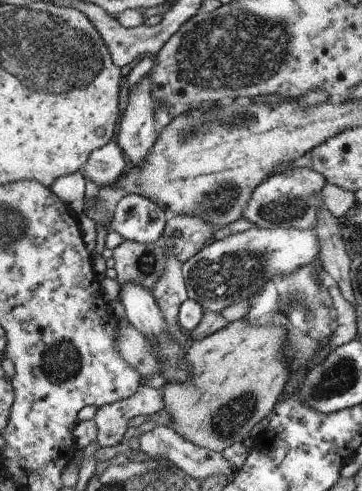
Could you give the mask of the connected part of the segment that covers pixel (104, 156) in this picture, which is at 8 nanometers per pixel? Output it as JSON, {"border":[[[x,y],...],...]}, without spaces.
{"border":[[[109,142],[102,148],[92,151],[86,162],[79,168],[84,181],[89,180],[99,189],[111,187],[124,174],[124,157],[116,142]]]}

